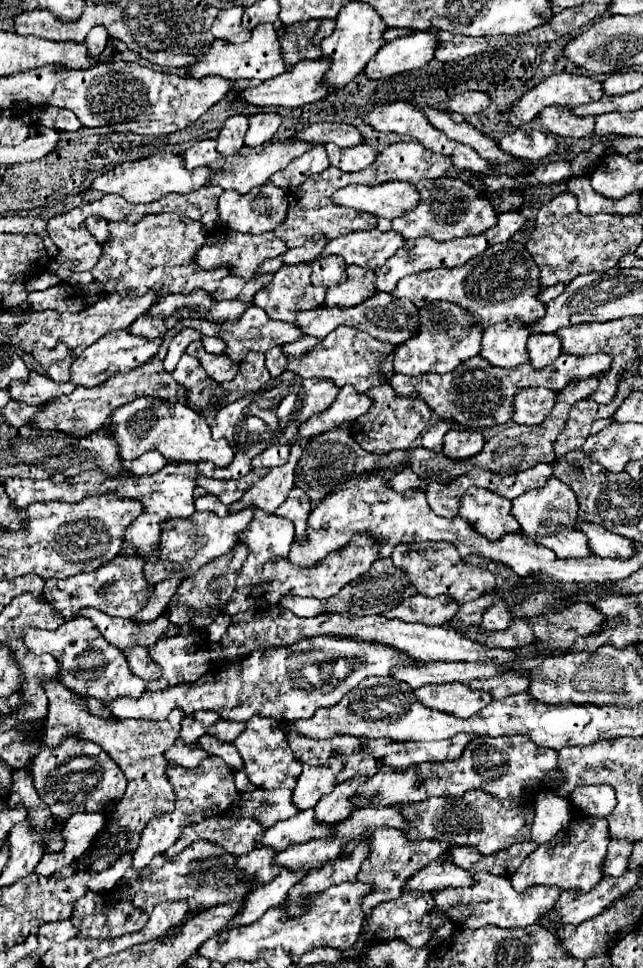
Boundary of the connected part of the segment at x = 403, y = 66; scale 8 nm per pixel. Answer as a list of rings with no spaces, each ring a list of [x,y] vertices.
[[[429,28],[395,38],[381,46],[381,50],[367,62],[365,74],[369,78],[385,78],[401,74],[427,64],[437,48],[439,30]]]

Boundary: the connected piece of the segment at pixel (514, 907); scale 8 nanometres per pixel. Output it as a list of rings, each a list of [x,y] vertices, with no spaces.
[[[479,872],[475,874],[473,886],[445,888],[435,892],[435,908],[445,910],[451,916],[453,924],[461,928],[481,928],[485,924],[493,924],[499,928],[527,928],[555,906],[559,894],[561,888],[555,886],[533,886],[533,888],[525,888],[523,892],[517,892],[511,886],[509,878],[495,876],[489,872]]]

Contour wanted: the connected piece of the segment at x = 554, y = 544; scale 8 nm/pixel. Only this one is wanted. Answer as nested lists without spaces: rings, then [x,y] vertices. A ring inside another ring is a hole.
[[[561,524],[555,530],[555,534],[535,538],[535,544],[553,550],[559,558],[585,558],[585,556],[591,556],[591,550],[587,548],[587,538],[579,530],[569,530]]]

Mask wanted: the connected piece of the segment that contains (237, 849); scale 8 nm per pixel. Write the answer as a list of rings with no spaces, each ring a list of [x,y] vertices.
[[[211,816],[209,820],[203,820],[201,824],[193,824],[187,826],[181,834],[181,838],[175,842],[175,846],[165,851],[167,860],[174,860],[175,856],[187,848],[191,842],[195,840],[211,840],[221,844],[227,852],[231,854],[247,854],[251,850],[255,850],[257,846],[257,838],[265,832],[267,828],[253,820],[253,818],[245,818],[245,816]]]

